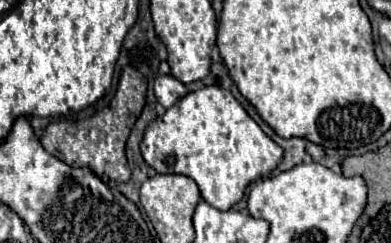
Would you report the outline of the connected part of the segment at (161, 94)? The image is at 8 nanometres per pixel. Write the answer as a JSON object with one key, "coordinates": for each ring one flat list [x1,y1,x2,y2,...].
{"coordinates":[[157,76,155,78,155,96,161,106,171,108,185,94,187,94,187,88,177,78,173,78,173,76]]}

